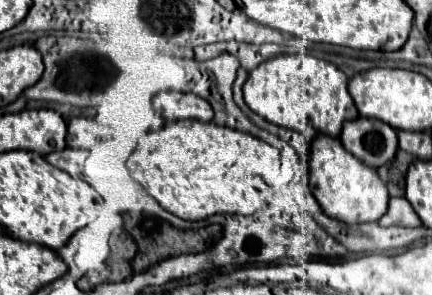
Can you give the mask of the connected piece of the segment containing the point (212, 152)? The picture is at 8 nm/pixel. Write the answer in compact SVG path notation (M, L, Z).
M188 119L142 137L126 167L166 211L198 221L216 213L256 213L272 195L274 177L280 173L280 153L248 133Z

